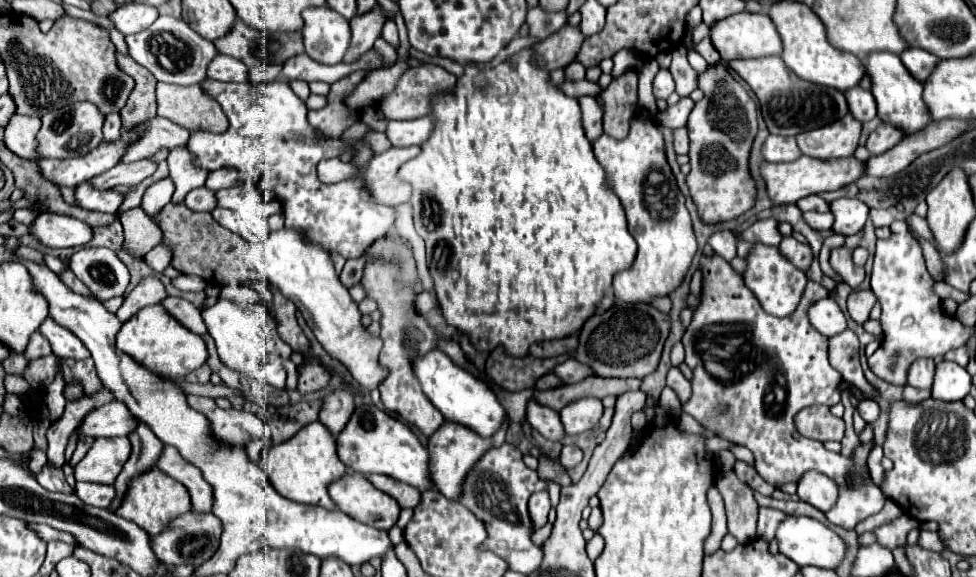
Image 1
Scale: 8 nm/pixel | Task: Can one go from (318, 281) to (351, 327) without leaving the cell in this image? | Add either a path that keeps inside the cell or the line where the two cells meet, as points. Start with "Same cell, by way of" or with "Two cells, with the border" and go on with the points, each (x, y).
Same cell, by way of (328, 306)

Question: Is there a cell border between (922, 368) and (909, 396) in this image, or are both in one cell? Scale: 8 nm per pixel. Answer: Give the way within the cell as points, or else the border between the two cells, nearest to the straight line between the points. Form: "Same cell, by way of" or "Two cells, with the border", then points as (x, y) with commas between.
Two cells, with the border (907, 385), (915, 386), (916, 388), (921, 389), (931, 388)

